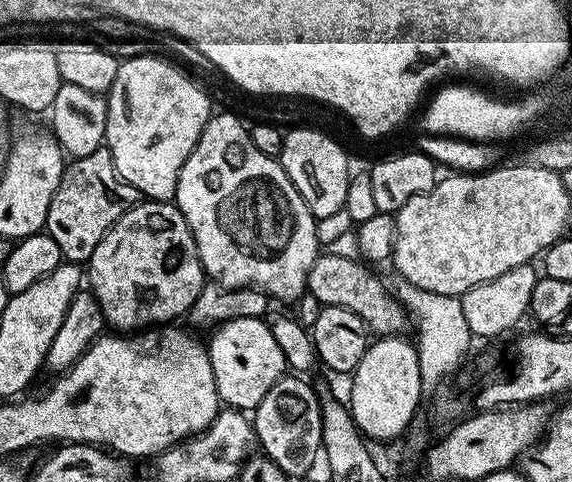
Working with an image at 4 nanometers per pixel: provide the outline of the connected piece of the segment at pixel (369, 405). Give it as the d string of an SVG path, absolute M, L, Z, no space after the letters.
M400 335L380 337L369 342L362 361L358 361L356 370L351 372L351 379L352 388L348 391L346 406L360 434L368 441L399 440L407 432L416 409L422 403L417 344L412 341L407 343Z

